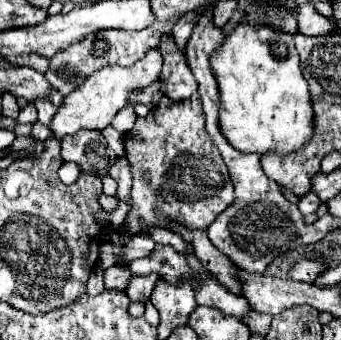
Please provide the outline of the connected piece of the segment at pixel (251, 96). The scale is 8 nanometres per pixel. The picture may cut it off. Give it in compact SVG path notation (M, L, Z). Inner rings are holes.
M245 18L233 28L231 34L225 36L223 44L211 54L211 70L219 88L219 130L227 138L227 142L245 154L265 154L279 152L291 154L299 146L311 140L313 134L313 110L307 80L301 74L299 56L295 50L295 42L291 34L273 30L271 26L249 26Z

